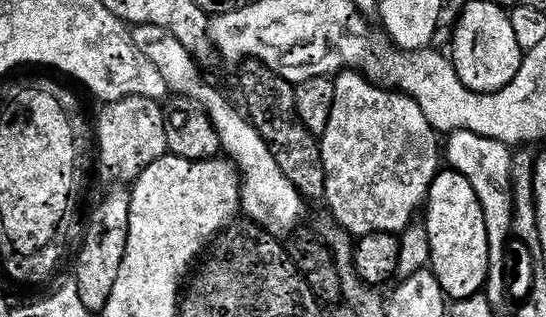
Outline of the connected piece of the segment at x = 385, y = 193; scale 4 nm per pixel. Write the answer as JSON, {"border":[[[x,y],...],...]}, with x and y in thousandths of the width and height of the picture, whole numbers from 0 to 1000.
{"border":[[[628,221],[625,233],[610,249],[612,287],[615,290],[615,315],[608,328],[608,366],[601,366],[601,404],[593,404],[593,416],[586,426],[590,454],[590,502],[593,505],[593,543],[597,546],[597,618],[595,647],[604,647],[603,672],[614,700],[643,744],[661,744],[667,738],[727,738],[734,741],[736,729],[760,697],[758,675],[775,659],[780,618],[788,606],[791,568],[804,543],[806,514],[806,426],[802,413],[791,404],[791,391],[784,391],[784,366],[777,366],[777,353],[769,341],[769,328],[762,328],[762,315],[755,315],[744,297],[738,297],[720,278],[709,278],[690,259],[679,259],[668,233],[654,221]]]}

